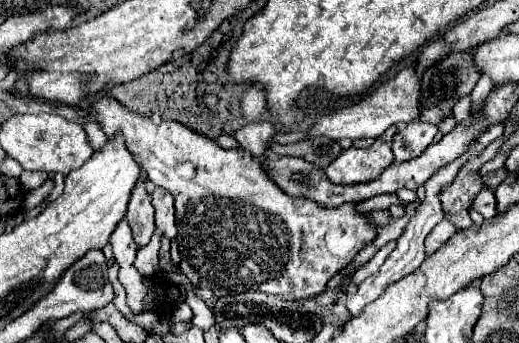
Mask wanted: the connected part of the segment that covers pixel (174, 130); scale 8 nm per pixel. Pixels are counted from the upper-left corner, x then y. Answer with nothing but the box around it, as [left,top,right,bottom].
[82,89,376,299]

